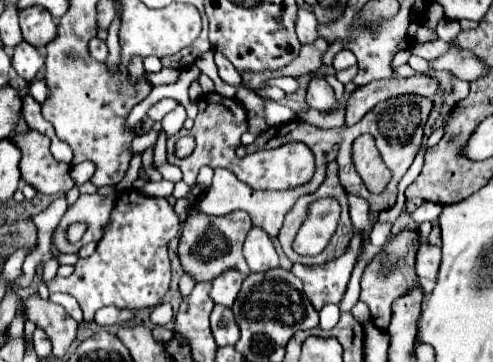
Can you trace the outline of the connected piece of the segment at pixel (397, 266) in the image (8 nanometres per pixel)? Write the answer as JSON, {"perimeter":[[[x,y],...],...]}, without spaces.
{"perimeter":[[[401,230],[397,236],[391,236],[387,240],[387,244],[381,248],[381,252],[375,254],[367,262],[367,266],[363,270],[363,278],[361,278],[361,302],[365,302],[369,306],[371,320],[373,320],[373,324],[379,330],[383,330],[383,320],[391,318],[391,302],[395,302],[397,298],[405,296],[409,290],[421,286],[419,278],[415,274],[417,240],[419,240],[417,230]]]}

